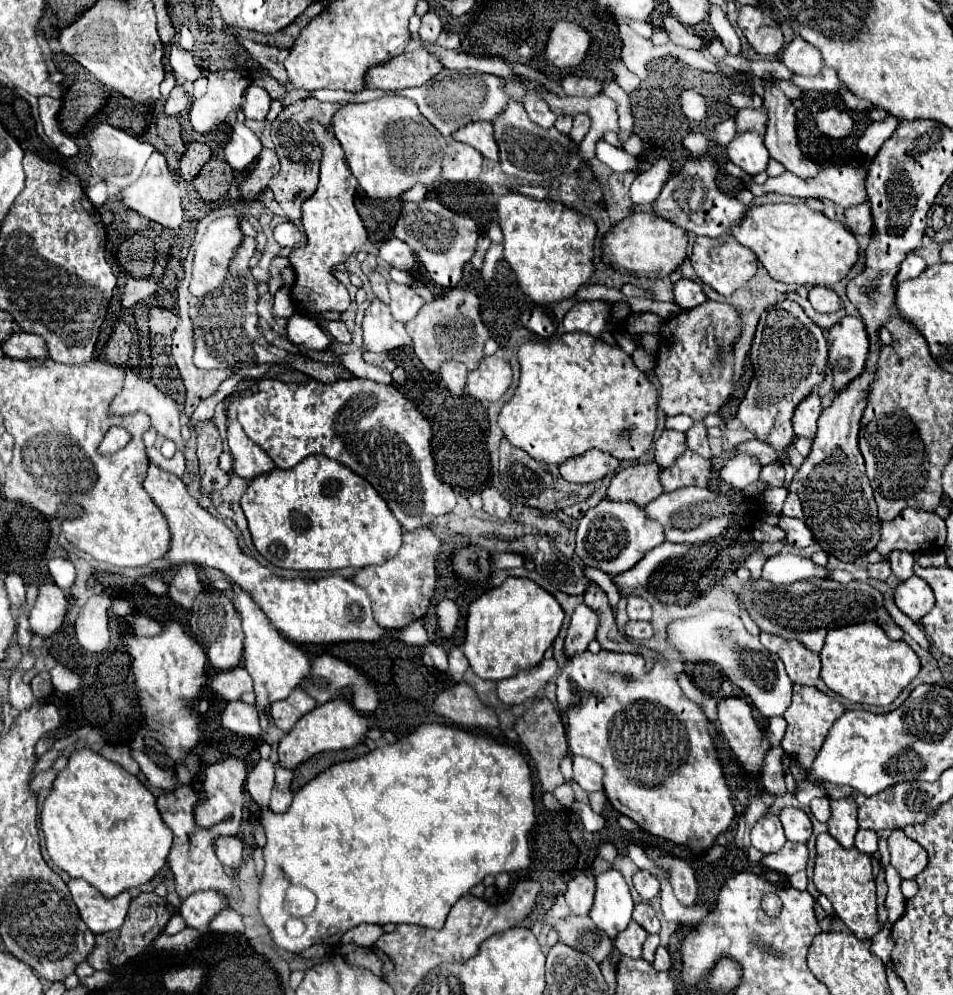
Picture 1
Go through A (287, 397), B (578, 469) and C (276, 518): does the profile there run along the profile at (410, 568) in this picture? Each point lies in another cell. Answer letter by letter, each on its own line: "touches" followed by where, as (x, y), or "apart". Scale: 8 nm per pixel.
A: touches (419, 528)
B: apart
C: touches (388, 559)

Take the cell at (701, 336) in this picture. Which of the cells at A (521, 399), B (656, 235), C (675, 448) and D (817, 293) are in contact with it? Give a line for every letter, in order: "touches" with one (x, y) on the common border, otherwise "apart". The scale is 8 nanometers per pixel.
A: touches (657, 403)
B: apart
C: touches (685, 441)
D: apart

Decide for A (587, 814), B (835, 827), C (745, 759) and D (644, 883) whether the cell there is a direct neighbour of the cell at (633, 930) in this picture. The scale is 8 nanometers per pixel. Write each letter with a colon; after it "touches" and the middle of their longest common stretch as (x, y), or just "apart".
A: apart
B: apart
C: apart
D: apart

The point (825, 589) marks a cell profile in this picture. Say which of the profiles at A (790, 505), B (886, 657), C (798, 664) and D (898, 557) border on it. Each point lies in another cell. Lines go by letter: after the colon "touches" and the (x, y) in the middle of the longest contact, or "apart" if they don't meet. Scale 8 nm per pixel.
A: apart
B: touches (860, 622)
C: touches (791, 638)
D: apart

